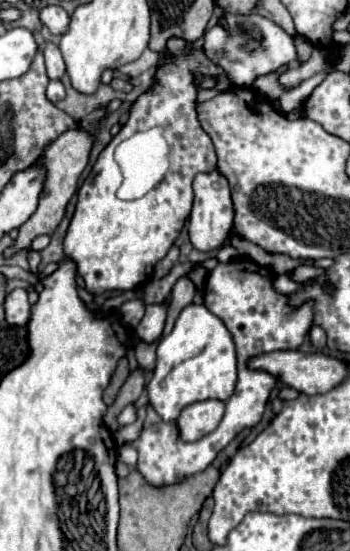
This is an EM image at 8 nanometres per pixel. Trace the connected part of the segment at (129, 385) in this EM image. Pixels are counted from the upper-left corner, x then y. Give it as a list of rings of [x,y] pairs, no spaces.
[[[135,369],[129,379],[125,381],[125,385],[121,387],[115,403],[109,407],[107,415],[105,415],[105,425],[111,429],[111,431],[117,431],[119,429],[119,423],[117,423],[117,415],[129,405],[129,403],[135,403],[139,399],[139,395],[143,393],[145,389],[145,377],[143,377],[143,371],[141,369]]]

